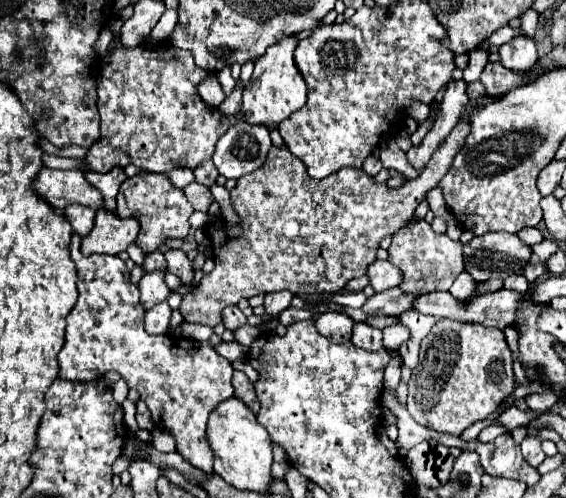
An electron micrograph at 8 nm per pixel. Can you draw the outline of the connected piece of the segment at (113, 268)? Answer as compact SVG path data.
M76 233L70 241L70 257L76 263L78 271L78 303L66 317L66 343L58 353L58 377L66 381L94 381L108 371L120 373L128 387L134 387L140 393L142 401L148 405L154 425L164 427L176 439L176 451L186 457L186 461L190 461L194 467L210 473L212 449L206 441L206 423L214 405L234 395L232 363L218 355L216 347L210 341L194 341L174 335L146 335L142 325L142 317L146 311L140 305L140 289L130 281L130 271L120 257L98 253L90 257L82 255L80 237L76 237Z

